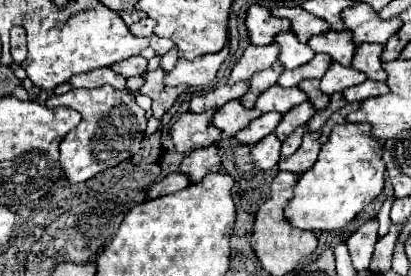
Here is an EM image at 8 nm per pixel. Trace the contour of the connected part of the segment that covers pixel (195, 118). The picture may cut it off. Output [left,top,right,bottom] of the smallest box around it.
[172,109,222,155]

